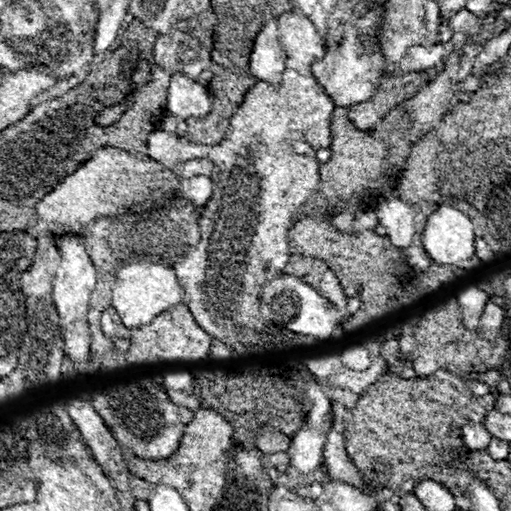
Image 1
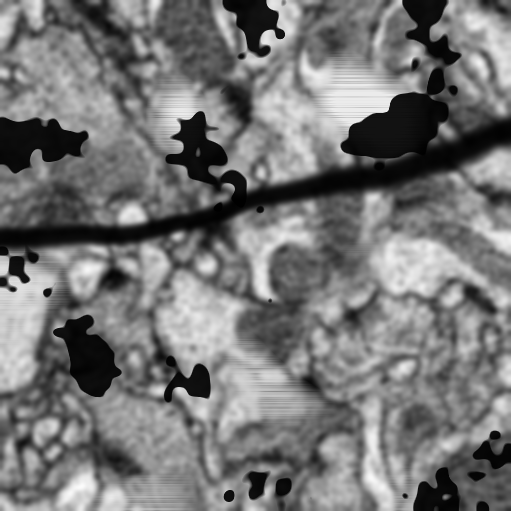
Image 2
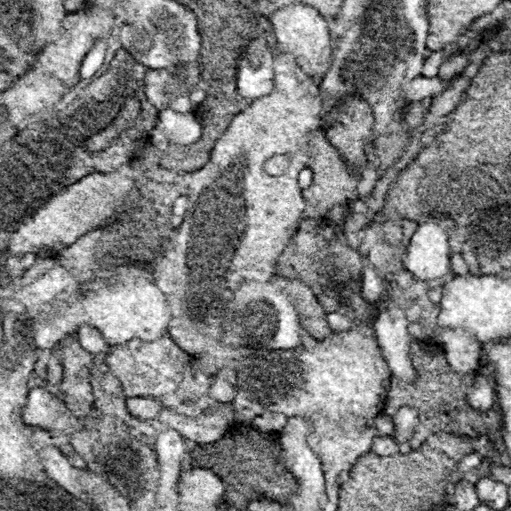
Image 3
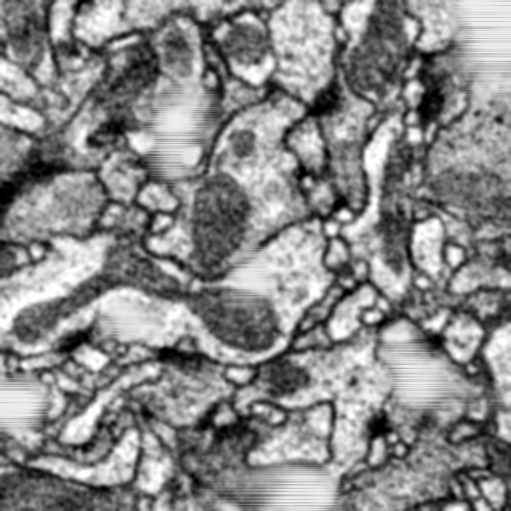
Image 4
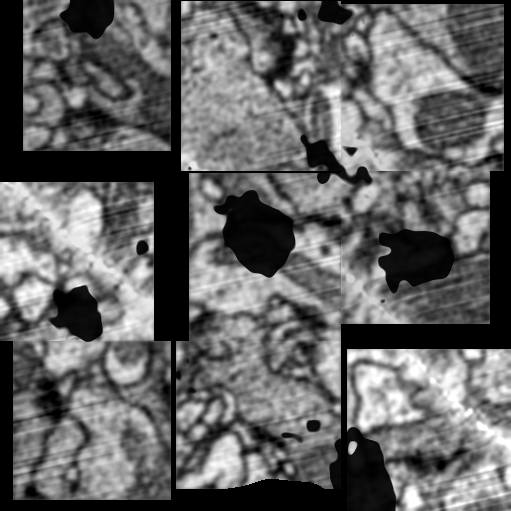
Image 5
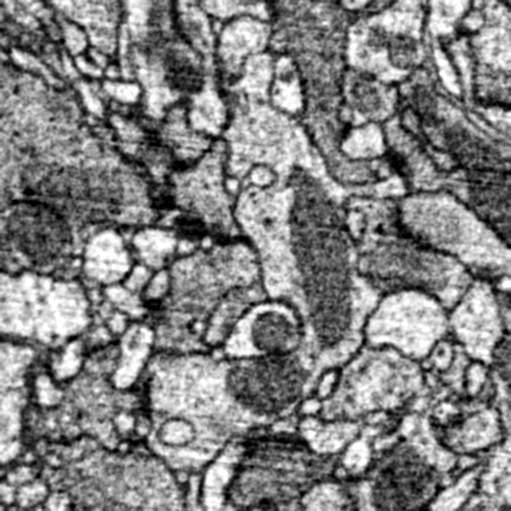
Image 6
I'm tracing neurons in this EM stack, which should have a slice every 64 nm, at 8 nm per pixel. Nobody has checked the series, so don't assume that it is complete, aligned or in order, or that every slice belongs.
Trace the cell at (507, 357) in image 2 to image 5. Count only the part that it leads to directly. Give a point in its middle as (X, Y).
(479, 194)

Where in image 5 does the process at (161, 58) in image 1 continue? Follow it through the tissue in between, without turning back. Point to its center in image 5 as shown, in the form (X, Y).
(51, 41)

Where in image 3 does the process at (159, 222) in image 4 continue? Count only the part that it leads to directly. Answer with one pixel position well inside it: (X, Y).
(181, 206)

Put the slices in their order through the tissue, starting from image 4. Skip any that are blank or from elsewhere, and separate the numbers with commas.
4, 5, 2, 3, 6, 1

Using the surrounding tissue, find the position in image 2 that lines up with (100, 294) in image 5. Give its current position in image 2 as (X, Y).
(151, 276)

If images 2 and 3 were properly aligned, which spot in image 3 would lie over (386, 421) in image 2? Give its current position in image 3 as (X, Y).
(155, 460)

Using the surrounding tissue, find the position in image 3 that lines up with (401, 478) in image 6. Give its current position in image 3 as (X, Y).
(123, 461)

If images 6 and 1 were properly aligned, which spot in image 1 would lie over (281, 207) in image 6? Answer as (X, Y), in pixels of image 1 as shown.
(274, 175)

